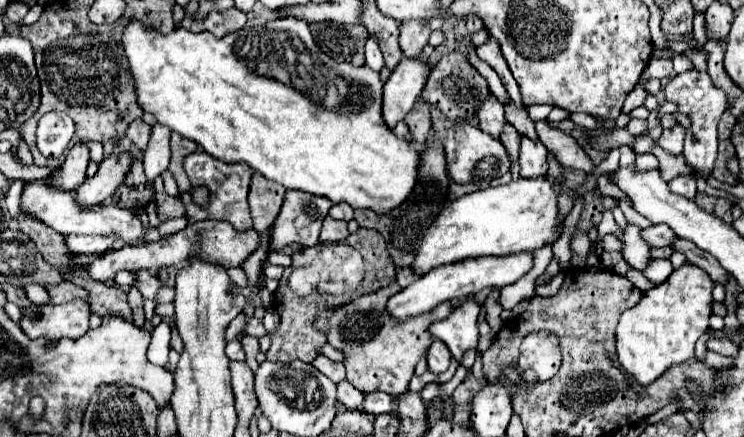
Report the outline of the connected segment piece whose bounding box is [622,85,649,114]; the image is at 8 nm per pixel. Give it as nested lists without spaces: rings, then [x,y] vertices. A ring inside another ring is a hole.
[[[636,85],[634,89],[627,95],[625,102],[623,104],[622,112],[629,114],[631,110],[643,106],[645,98],[649,96],[648,93],[642,91],[642,85]]]

